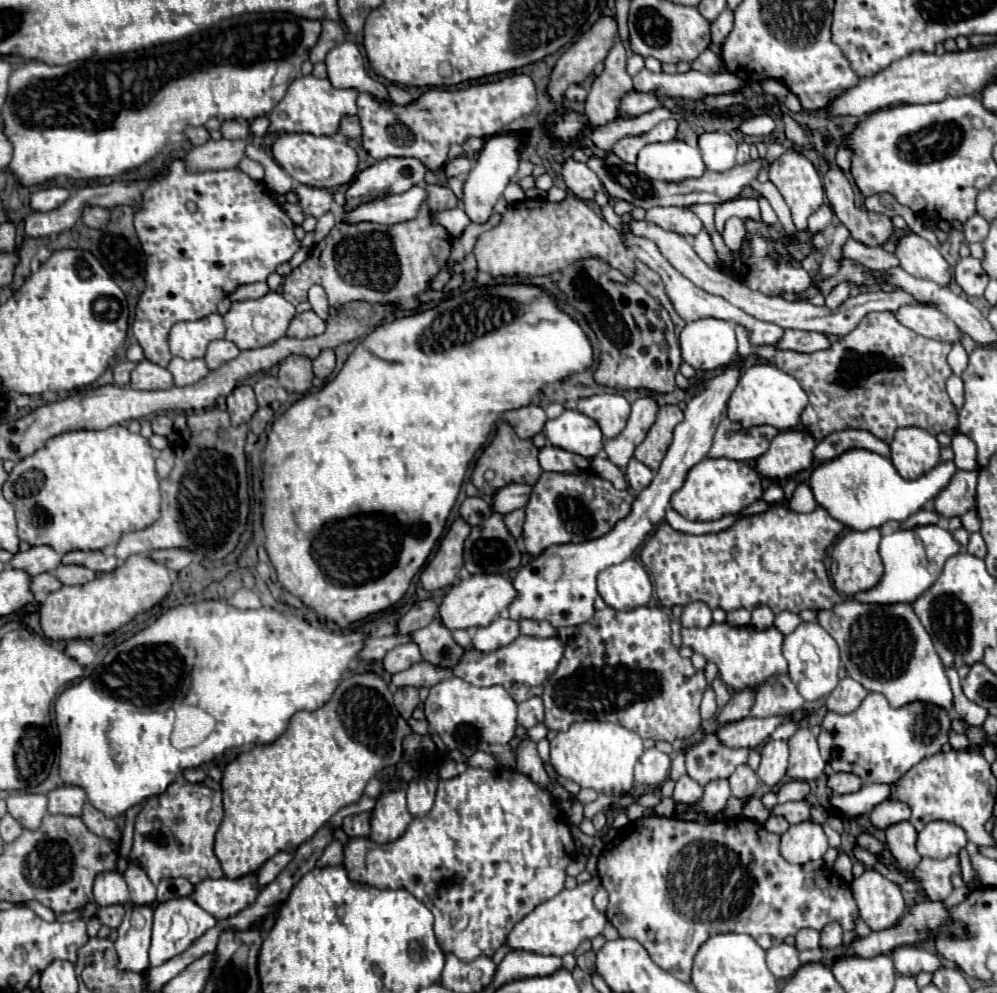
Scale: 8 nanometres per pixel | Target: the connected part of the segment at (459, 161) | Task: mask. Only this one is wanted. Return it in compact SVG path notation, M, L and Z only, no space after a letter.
M459 156L455 160L449 160L445 166L443 166L443 172L447 178L453 178L453 176L463 176L471 170L471 162L465 158L465 156Z

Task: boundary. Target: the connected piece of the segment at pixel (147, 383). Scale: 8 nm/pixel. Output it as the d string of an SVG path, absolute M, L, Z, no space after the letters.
M143 360L131 372L131 388L133 390L167 390L173 386L171 374L167 368L151 364Z

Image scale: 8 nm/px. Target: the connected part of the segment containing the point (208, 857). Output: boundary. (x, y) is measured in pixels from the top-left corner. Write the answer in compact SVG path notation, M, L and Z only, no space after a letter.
M179 778L171 788L167 788L167 792L163 792L163 796L147 800L143 810L137 814L131 862L137 860L153 884L159 884L165 876L183 876L193 884L205 878L223 878L221 864L213 854L213 838L221 820L221 792Z

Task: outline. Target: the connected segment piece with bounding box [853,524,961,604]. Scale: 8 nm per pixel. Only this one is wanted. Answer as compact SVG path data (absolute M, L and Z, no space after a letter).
M935 524L891 532L891 534L883 536L881 544L879 544L879 556L881 556L883 568L885 568L881 582L867 592L855 594L853 598L875 602L875 604L913 602L939 578L945 560L959 552L961 552L961 544L953 538L953 534Z

